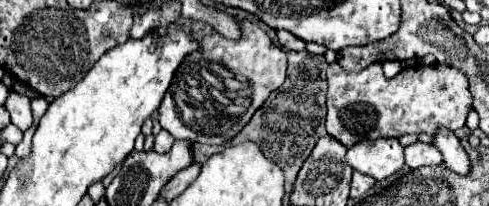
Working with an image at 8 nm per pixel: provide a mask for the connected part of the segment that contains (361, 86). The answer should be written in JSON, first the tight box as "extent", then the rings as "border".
{"extent":[327,63,471,147],"border":[[[331,63],[327,67],[327,133],[335,137],[345,147],[351,147],[365,139],[379,137],[401,137],[405,133],[427,133],[435,135],[435,129],[443,127],[449,131],[459,131],[465,125],[467,113],[471,111],[471,93],[467,77],[451,65],[419,65],[407,67],[393,79],[385,79],[381,63],[371,63],[361,73],[347,73],[339,65]]]}

